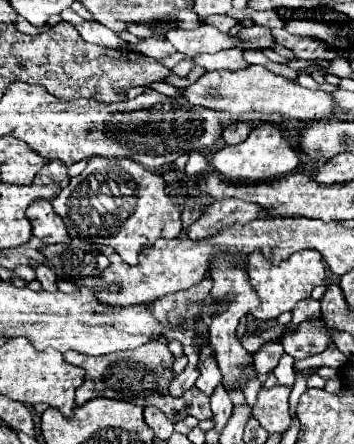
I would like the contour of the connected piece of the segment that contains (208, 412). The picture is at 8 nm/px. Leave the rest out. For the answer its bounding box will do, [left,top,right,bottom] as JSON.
[69,341,213,423]

